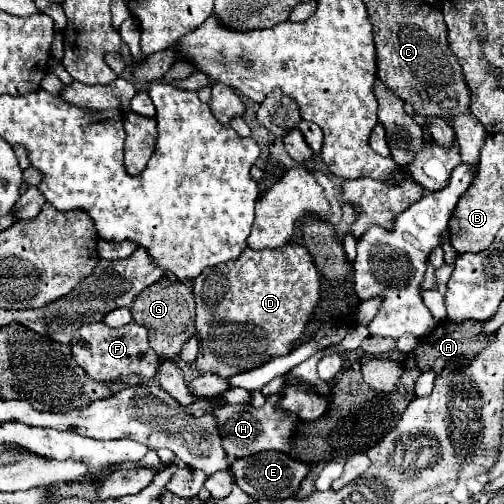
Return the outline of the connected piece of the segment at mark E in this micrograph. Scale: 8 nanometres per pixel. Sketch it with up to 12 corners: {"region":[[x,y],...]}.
{"region":[[279,450],[233,460],[237,486],[261,502],[295,496],[307,462]]}

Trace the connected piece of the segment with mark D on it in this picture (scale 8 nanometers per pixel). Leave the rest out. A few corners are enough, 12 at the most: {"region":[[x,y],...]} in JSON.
{"region":[[245,248],[193,280],[197,370],[285,356],[321,300],[309,252]]}

